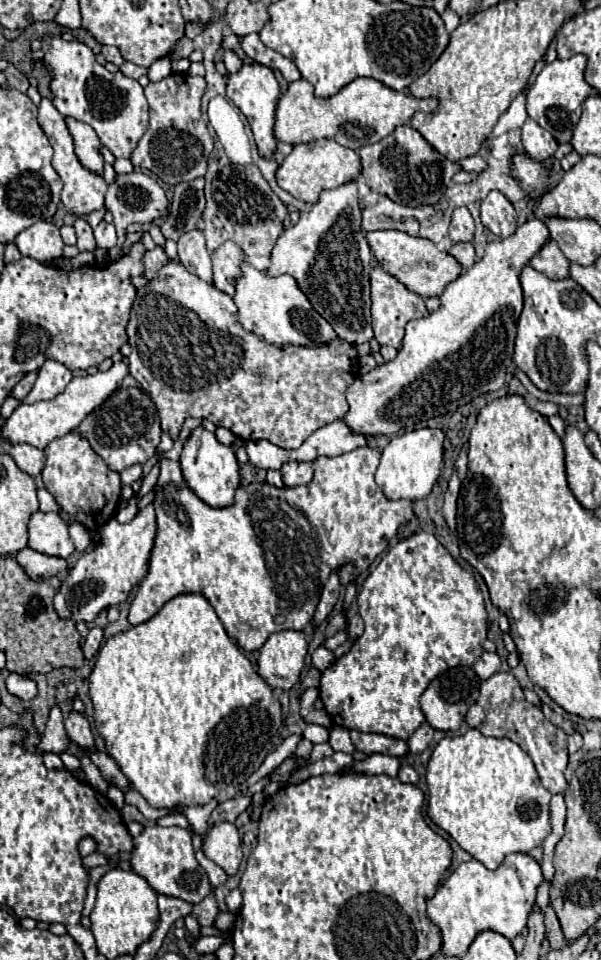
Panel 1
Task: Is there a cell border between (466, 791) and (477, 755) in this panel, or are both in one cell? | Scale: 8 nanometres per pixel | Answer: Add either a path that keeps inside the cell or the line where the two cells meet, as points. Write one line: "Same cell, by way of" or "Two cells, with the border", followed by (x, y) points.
Same cell, by way of (468, 792), (480, 785), (472, 767)

